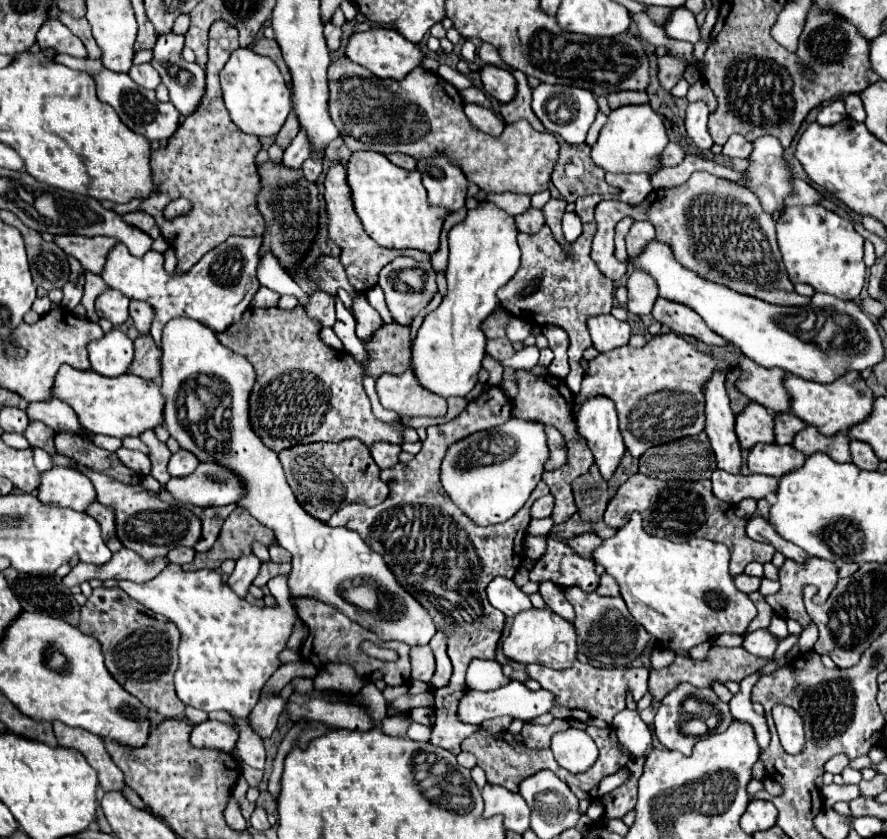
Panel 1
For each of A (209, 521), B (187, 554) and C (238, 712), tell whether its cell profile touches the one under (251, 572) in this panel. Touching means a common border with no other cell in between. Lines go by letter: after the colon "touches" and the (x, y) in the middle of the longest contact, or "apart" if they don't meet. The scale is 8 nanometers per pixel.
A: apart
B: apart
C: touches (233, 590)

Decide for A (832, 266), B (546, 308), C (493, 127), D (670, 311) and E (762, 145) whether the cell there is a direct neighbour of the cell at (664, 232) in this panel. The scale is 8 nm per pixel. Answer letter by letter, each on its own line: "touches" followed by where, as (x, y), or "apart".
A: touches (781, 256)
B: touches (605, 275)
C: apart
D: apart
E: touches (759, 200)

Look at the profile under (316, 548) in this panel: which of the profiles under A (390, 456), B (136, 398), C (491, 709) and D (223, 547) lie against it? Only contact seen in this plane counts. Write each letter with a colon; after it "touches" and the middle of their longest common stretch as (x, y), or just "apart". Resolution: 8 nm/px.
A: apart
B: touches (164, 402)
C: apart
D: touches (258, 519)

